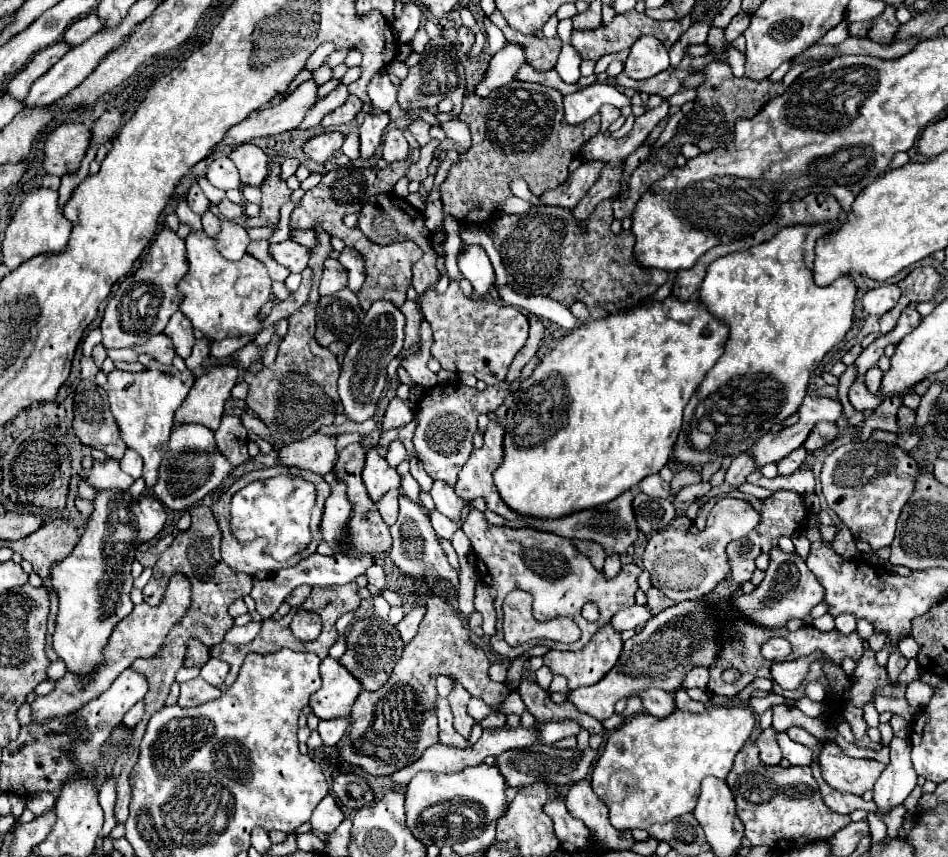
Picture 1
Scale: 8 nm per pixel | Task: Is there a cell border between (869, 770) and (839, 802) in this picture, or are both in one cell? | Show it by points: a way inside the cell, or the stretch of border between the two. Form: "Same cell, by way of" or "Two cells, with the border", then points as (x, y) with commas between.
Two cells, with the border (815, 761), (816, 764), (819, 764), (821, 777), (827, 785), (830, 785), (837, 791), (854, 793), (861, 796)

